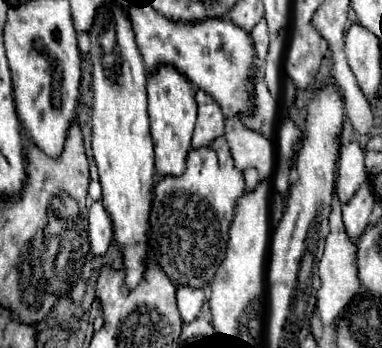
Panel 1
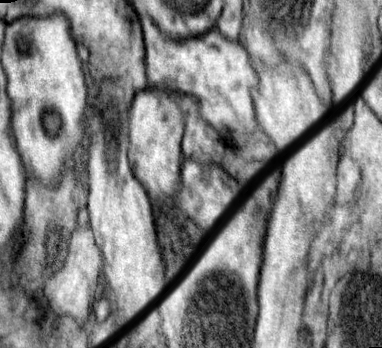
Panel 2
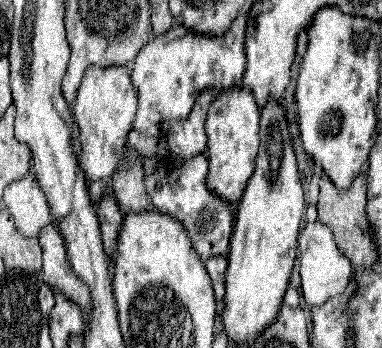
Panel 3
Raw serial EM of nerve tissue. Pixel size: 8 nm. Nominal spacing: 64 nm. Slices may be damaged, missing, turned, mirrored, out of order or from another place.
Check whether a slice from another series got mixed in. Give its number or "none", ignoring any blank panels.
none

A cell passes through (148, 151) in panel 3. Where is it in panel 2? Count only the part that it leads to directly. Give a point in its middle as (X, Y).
(260, 146)

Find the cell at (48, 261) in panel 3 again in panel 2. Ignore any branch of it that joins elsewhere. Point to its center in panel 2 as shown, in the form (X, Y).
(335, 222)

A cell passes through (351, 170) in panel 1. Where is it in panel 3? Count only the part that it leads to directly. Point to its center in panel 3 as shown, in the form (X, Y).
(30, 212)

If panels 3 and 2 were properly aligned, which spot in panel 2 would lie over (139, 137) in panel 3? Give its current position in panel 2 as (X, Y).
(255, 149)

